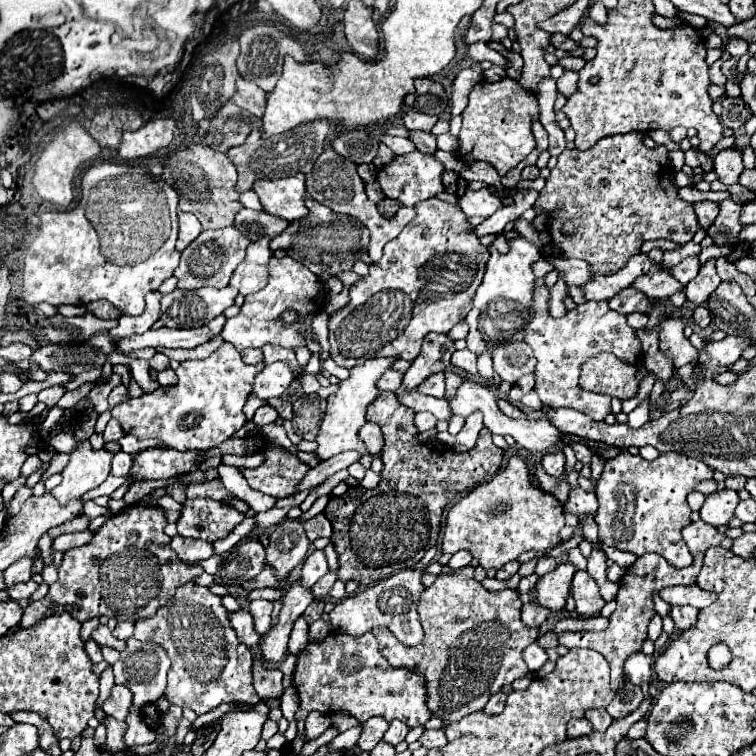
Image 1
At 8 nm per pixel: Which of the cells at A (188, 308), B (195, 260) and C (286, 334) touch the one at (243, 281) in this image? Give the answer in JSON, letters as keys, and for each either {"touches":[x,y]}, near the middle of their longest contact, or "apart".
{"A":{"touches":[234,288]},"B":{"touches":[240,263]},"C":{"touches":[267,280]}}

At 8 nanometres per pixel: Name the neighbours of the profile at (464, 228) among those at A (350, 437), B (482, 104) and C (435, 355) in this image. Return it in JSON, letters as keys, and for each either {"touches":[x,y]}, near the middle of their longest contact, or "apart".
{"A":{"touches":[374,357]},"B":"apart","C":{"touches":[425,338]}}

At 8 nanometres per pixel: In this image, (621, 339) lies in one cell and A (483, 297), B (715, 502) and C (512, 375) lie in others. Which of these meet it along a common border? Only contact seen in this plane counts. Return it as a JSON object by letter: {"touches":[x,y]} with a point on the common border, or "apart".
{"A":{"touches":[532,314]},"B":"apart","C":{"touches":[532,354]}}

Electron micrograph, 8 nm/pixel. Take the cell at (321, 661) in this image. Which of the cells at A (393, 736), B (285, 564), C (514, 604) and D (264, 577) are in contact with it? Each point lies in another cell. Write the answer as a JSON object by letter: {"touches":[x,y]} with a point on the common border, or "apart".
{"A":{"touches":[401,721]},"B":"apart","C":{"touches":[406,668]},"D":"apart"}

